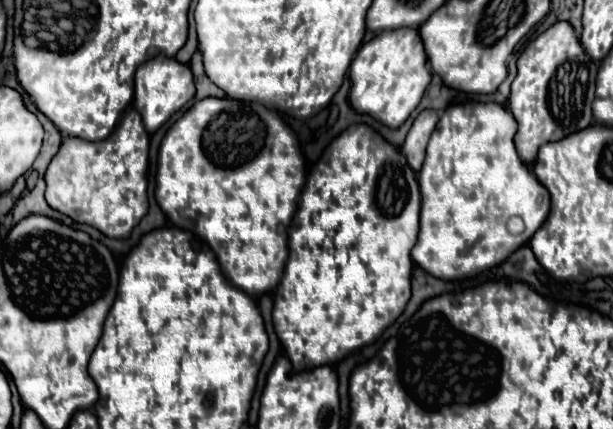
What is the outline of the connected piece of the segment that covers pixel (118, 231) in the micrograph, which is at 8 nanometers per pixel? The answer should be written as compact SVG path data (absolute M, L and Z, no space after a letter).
M128 111L114 133L100 143L106 143L106 147L98 147L78 137L64 139L58 155L54 155L46 171L46 201L52 209L68 215L76 223L96 227L106 237L126 239L138 221L148 213L146 169L150 139L142 127L138 111Z

